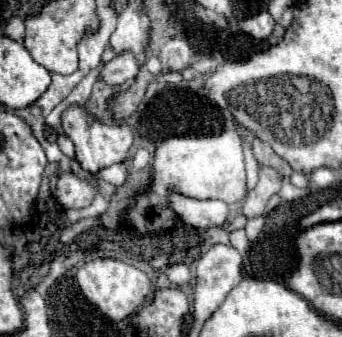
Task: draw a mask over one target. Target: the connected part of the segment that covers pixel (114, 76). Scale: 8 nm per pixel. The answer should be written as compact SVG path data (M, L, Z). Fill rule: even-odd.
M122 51L120 55L116 55L112 61L108 61L100 73L100 77L104 77L106 83L110 85L120 85L128 79L134 79L138 75L140 63L134 57L132 51Z

